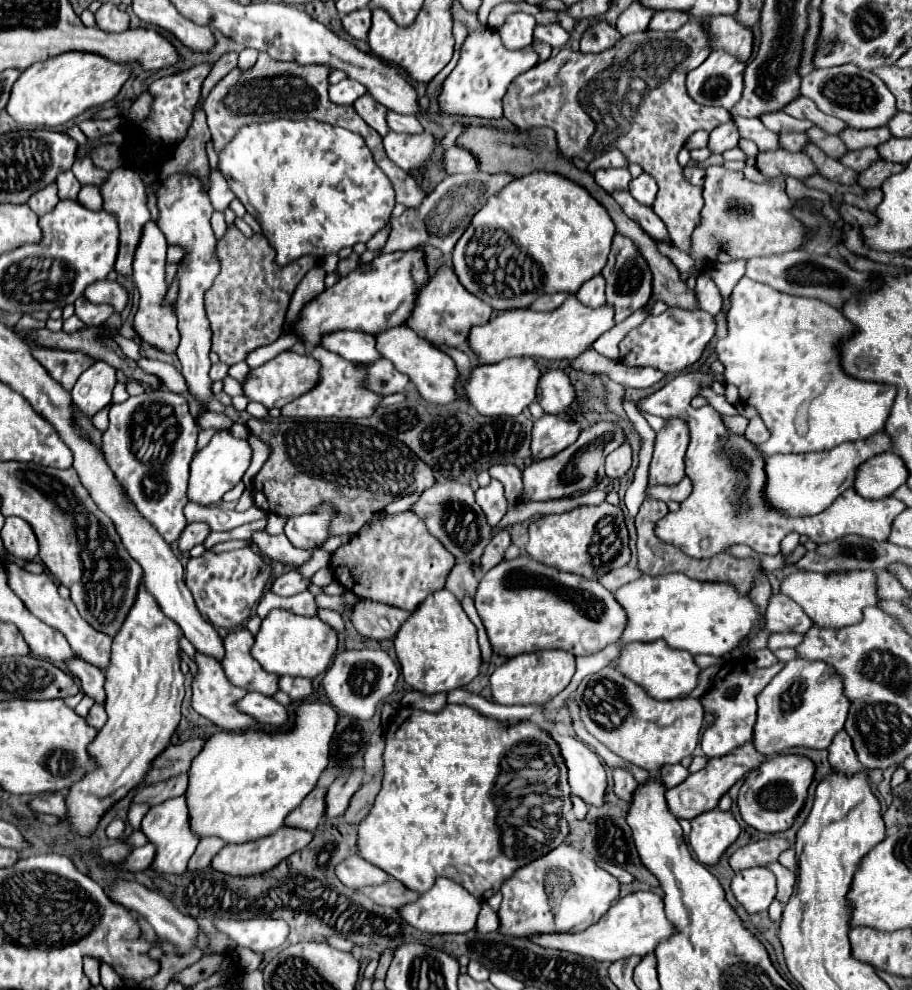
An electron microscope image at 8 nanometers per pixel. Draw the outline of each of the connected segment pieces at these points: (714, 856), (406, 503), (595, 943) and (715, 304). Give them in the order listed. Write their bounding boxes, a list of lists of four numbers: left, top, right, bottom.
[[689,809,739,865],[385,493,419,513],[531,891,677,961],[695,273,721,315]]

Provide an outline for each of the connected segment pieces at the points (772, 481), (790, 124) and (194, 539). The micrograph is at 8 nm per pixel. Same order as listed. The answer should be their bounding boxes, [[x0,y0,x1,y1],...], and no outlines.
[[765,433,891,517],[761,113,813,133],[179,523,211,551]]

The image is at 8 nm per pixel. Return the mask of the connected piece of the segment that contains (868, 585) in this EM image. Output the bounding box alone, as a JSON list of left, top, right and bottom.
[781,571,877,629]

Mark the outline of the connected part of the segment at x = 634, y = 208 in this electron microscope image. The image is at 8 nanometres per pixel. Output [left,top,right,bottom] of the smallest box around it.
[613,191,671,243]

